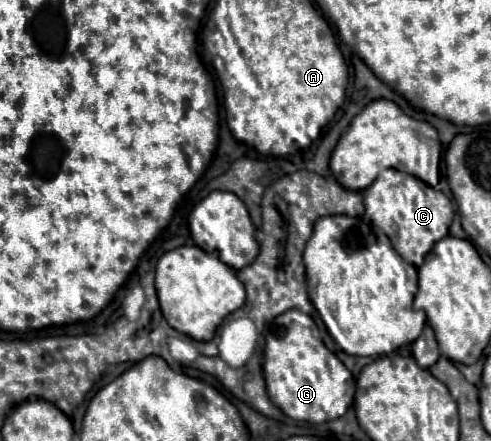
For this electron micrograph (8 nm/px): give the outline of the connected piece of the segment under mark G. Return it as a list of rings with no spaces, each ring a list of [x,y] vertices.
[[[298,309],[277,317],[267,331],[263,375],[269,399],[291,419],[323,423],[341,417],[355,395],[355,379],[349,369],[325,347],[313,319]]]

